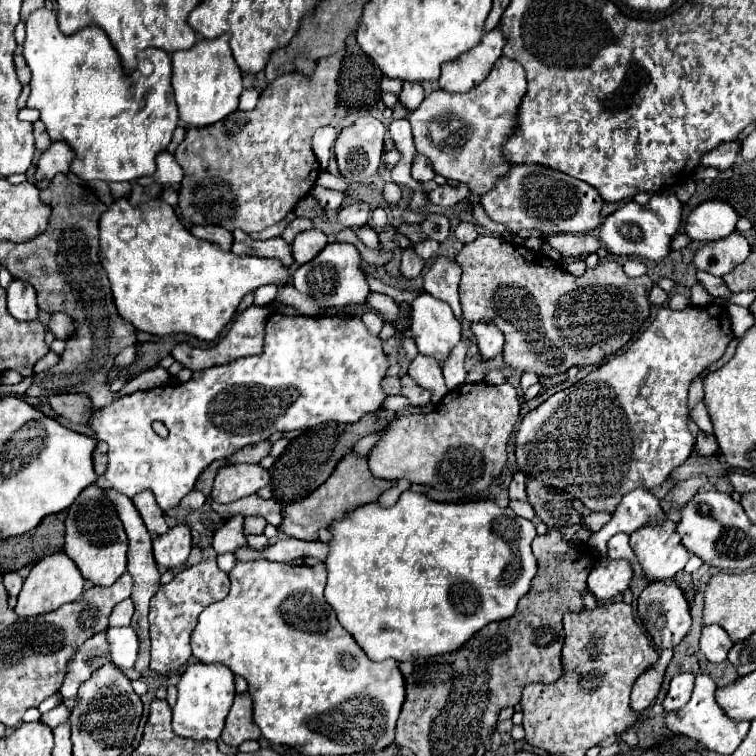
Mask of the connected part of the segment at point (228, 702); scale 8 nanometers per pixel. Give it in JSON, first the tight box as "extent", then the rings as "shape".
{"extent":[172,664,234,740],"shape":[[[190,664],[178,682],[178,702],[172,710],[172,726],[178,736],[192,740],[218,740],[234,702],[234,674],[228,666],[222,664]]]}

